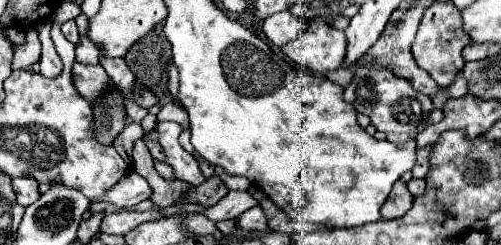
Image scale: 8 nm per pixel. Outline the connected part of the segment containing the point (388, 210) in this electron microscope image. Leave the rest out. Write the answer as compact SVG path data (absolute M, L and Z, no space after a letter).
M399 180L399 182L393 186L389 198L385 200L385 204L383 204L383 208L381 208L381 216L383 216L385 220L401 218L401 216L405 216L405 214L409 212L411 204L413 204L413 196L411 196L411 192L407 190L407 186Z

